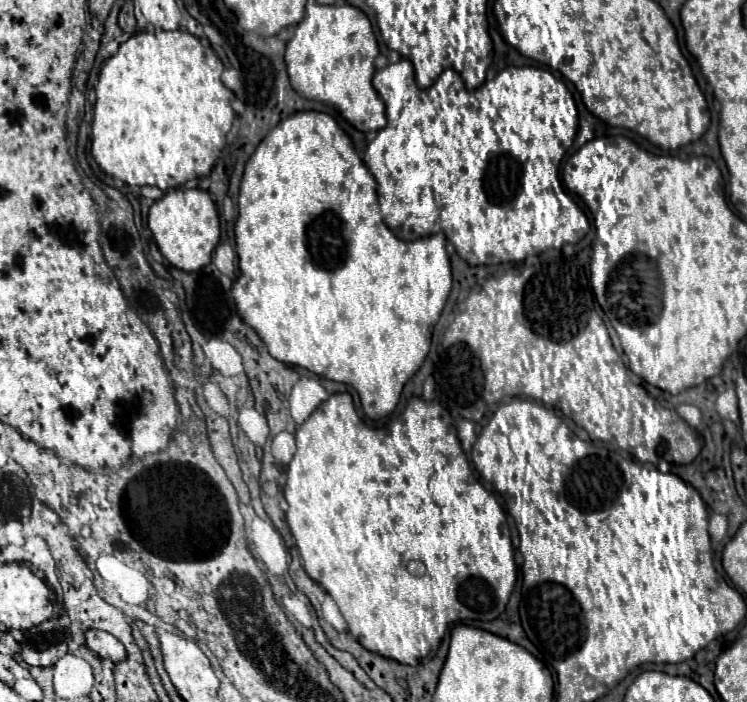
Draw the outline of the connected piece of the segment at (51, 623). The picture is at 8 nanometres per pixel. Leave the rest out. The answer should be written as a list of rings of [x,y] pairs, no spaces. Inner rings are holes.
[[[46,620],[36,628],[26,630],[20,644],[22,660],[28,666],[52,666],[66,652],[66,632],[56,620]]]

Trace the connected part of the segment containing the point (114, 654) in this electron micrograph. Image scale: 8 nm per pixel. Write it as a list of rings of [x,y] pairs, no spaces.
[[[86,630],[86,646],[100,658],[110,658],[112,662],[120,662],[126,658],[126,650],[122,642],[118,642],[112,634],[104,630]]]

